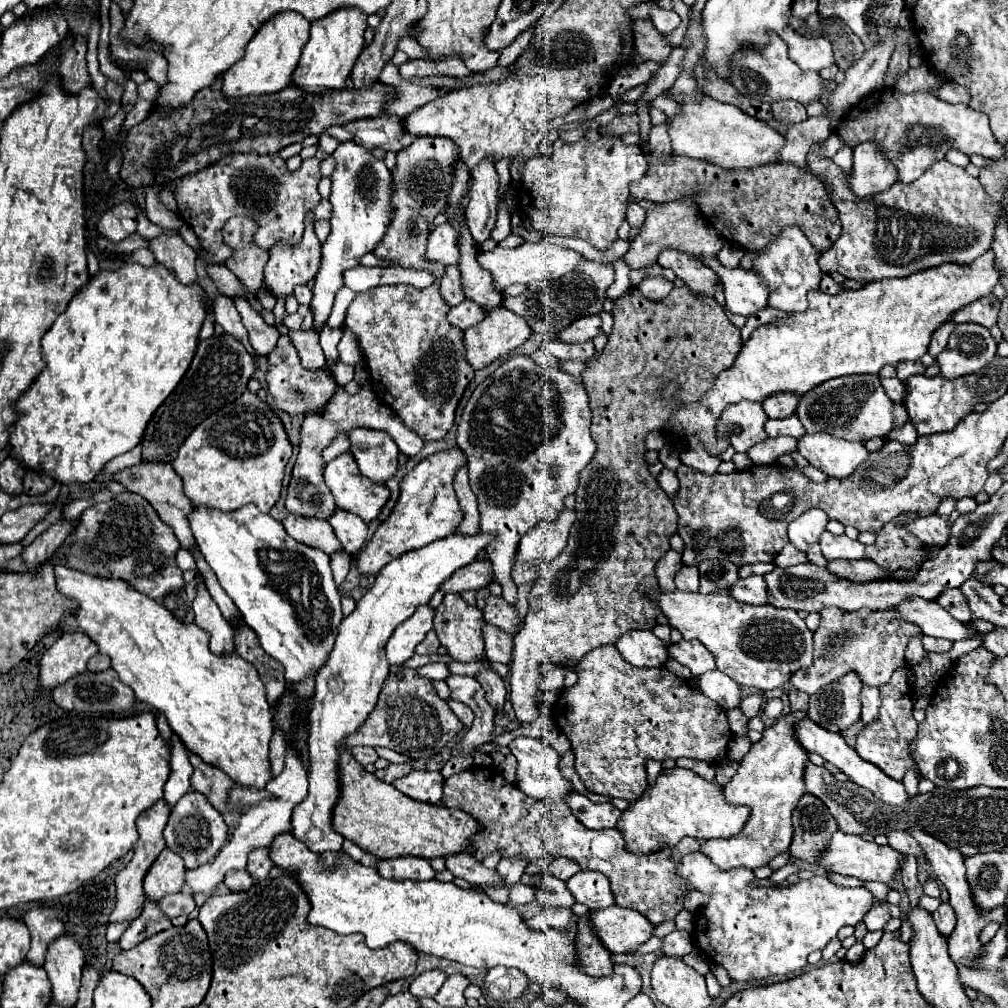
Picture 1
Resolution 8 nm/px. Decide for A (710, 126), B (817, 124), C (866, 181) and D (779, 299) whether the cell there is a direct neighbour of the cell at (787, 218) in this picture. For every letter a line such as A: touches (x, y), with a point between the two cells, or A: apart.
A: touches (719, 165)
B: touches (792, 164)
C: apart
D: touches (801, 231)

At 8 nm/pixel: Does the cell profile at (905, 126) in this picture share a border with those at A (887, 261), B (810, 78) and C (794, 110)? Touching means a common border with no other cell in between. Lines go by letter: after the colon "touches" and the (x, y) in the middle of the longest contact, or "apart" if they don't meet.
A: touches (921, 174)
B: apart
C: apart

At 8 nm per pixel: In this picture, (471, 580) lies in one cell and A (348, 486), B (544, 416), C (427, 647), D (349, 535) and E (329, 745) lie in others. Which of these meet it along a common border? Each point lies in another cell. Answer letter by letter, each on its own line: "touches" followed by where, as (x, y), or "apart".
A: apart
B: touches (491, 563)
C: apart
D: apart
E: touches (453, 573)

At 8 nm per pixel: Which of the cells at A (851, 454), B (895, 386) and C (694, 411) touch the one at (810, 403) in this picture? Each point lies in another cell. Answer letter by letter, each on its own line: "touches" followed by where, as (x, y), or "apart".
A: touches (835, 436)
B: touches (885, 390)
C: touches (837, 377)

